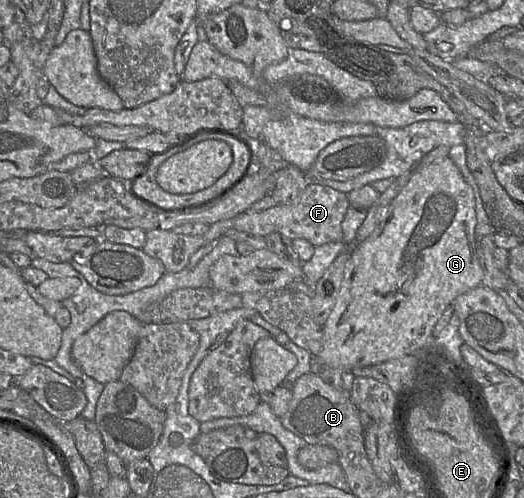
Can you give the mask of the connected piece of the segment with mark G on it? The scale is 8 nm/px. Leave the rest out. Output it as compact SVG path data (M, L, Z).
M449 156L438 158L434 162L423 167L417 167L408 183L390 204L384 220L367 239L353 248L352 255L345 265L344 277L336 303L323 325L322 349L318 356L315 357L318 357L334 368L341 369L342 371L352 371L357 367L371 366L390 359L423 352L426 347L430 345L433 328L445 309L452 304L457 296L481 285L482 283L483 271L476 251L476 224L477 218L473 189L464 180L459 168Z

